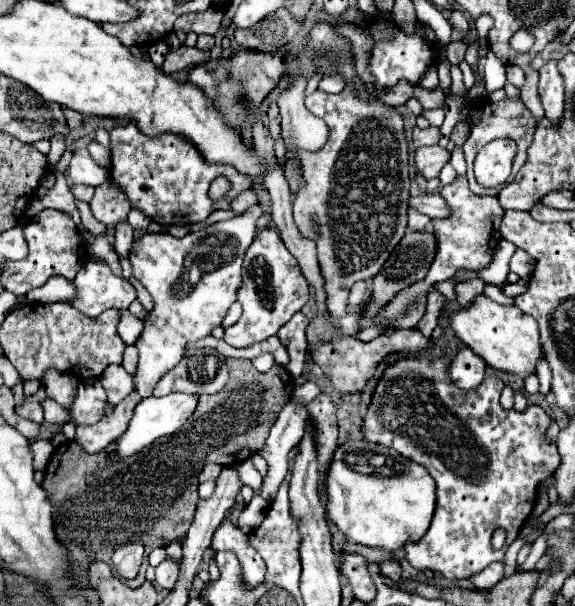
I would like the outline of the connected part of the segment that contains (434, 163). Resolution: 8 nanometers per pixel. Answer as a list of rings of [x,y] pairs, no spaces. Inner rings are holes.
[[[429,146],[429,148],[417,148],[415,152],[415,168],[419,174],[423,174],[427,180],[437,178],[437,172],[449,162],[451,154],[441,146]]]

